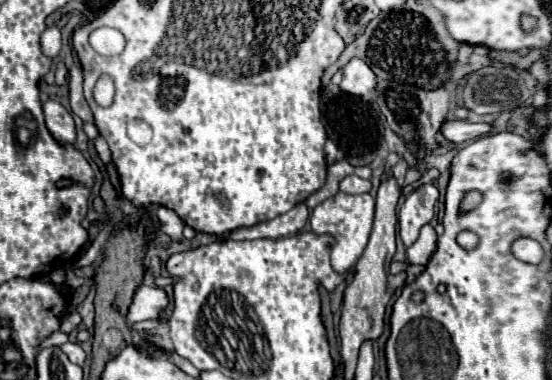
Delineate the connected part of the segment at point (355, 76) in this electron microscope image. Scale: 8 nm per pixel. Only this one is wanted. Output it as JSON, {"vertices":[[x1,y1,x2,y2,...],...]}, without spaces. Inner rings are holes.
{"vertices":[[352,59,342,71,344,75,340,81,340,91,348,95,356,95,356,97,362,97,374,91,376,75,372,75,372,69,364,61]]}

